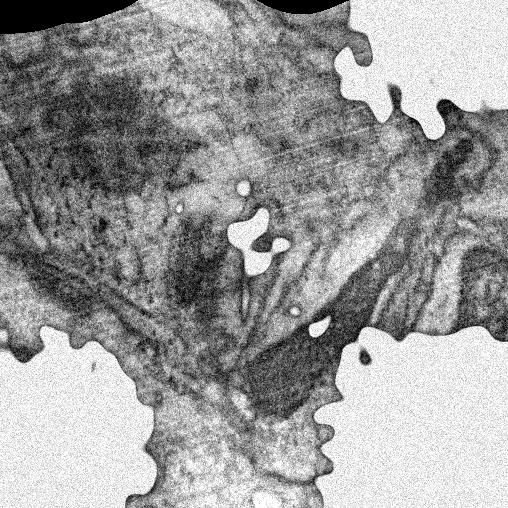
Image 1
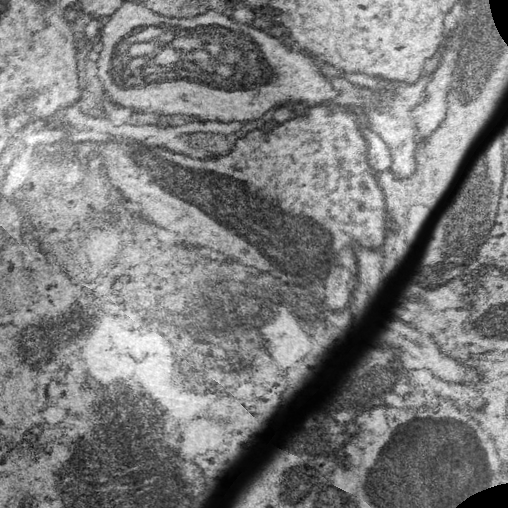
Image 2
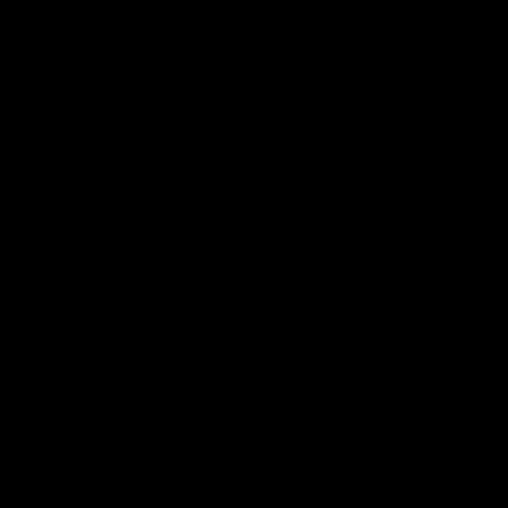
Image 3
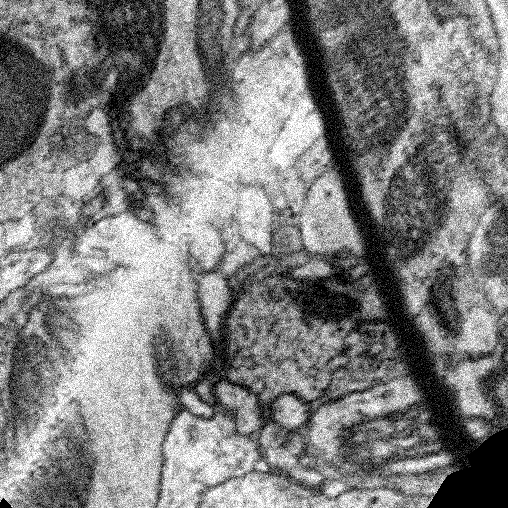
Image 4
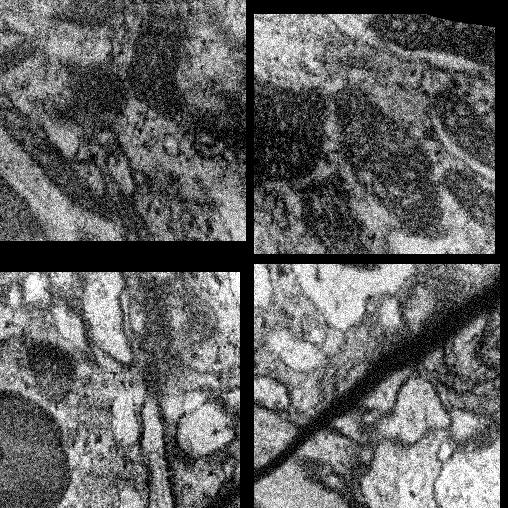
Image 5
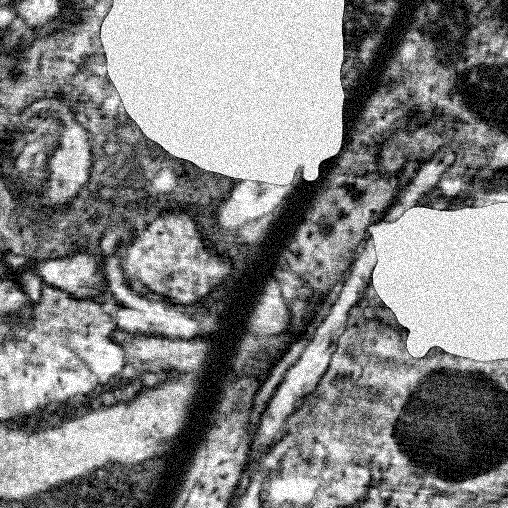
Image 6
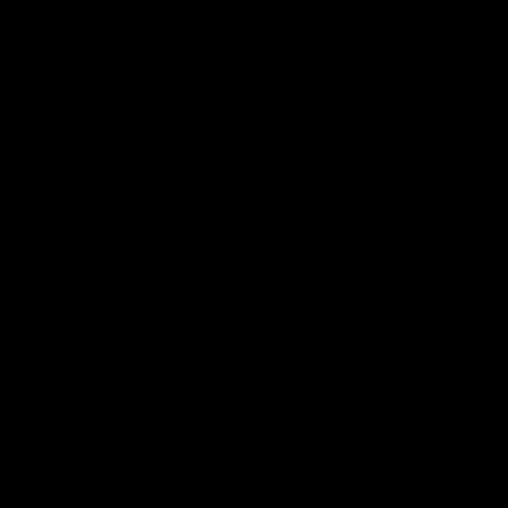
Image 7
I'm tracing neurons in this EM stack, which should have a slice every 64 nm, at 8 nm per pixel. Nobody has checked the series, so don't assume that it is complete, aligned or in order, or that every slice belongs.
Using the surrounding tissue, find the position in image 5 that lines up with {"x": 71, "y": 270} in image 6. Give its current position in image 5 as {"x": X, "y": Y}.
{"x": 429, "y": 410}

